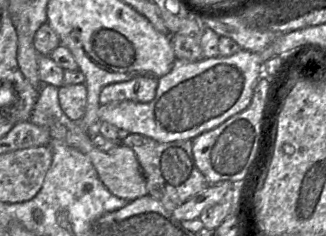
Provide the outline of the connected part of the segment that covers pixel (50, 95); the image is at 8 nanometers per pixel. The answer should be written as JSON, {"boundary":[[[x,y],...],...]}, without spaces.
{"boundary":[[[40,82],[38,99],[32,111],[31,122],[47,127],[51,117],[56,118],[62,125],[75,123],[63,112],[58,98],[58,87]]]}

